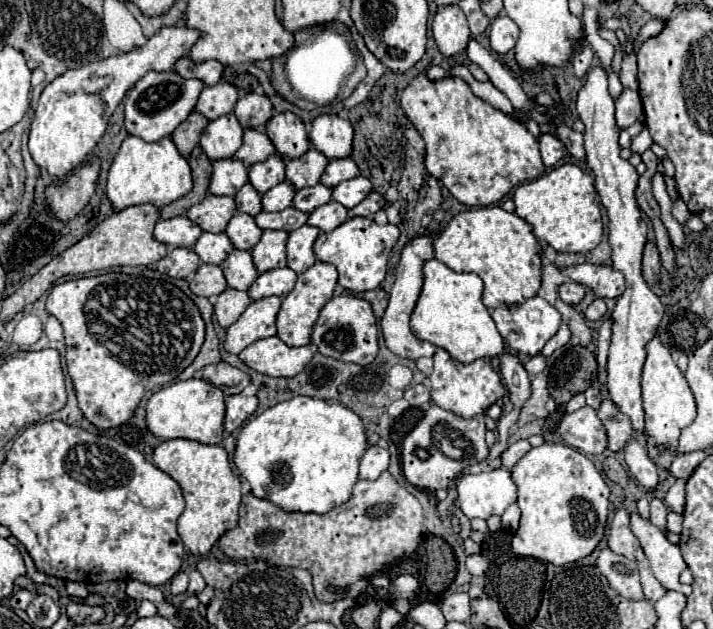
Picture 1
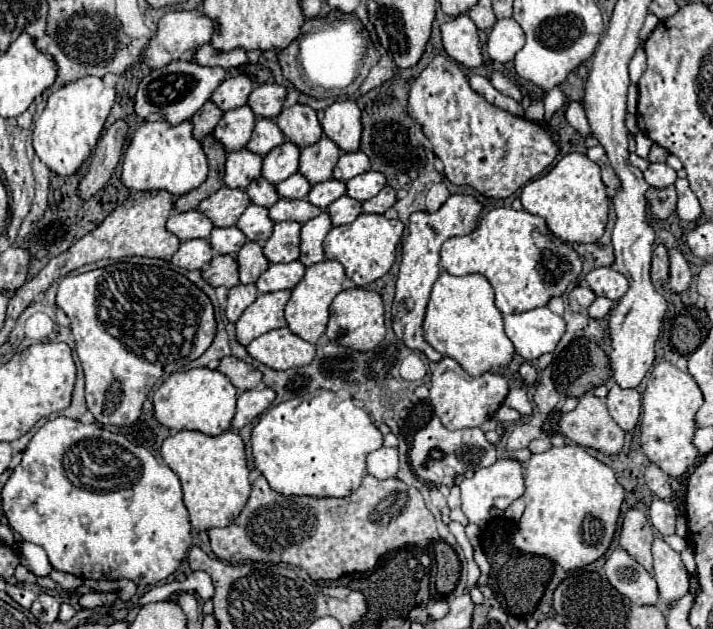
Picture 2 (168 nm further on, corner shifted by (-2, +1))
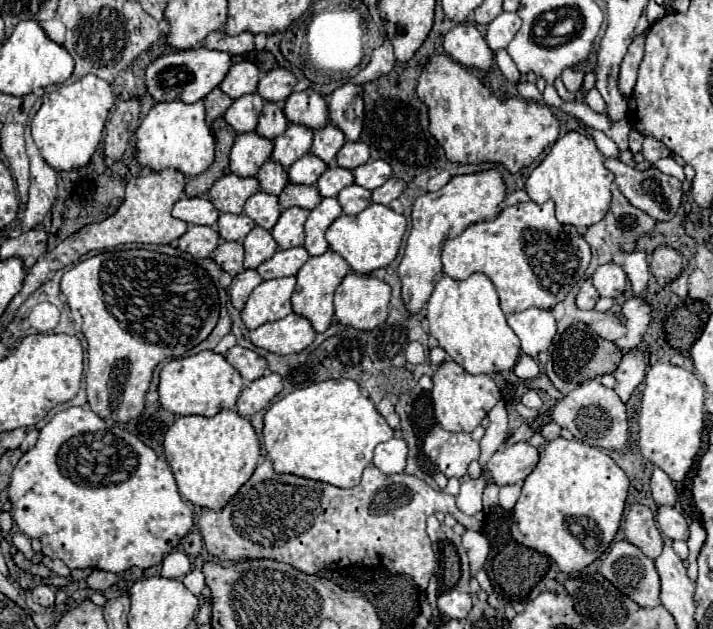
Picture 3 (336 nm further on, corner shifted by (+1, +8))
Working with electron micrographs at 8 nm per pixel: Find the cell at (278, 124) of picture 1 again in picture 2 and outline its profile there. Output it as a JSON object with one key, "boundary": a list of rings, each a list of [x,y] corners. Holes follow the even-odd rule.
{"boundary":[[[297,103],[289,109],[283,109],[277,115],[275,123],[283,131],[285,139],[295,143],[297,147],[309,147],[309,145],[317,143],[323,135],[317,113],[307,105]]]}

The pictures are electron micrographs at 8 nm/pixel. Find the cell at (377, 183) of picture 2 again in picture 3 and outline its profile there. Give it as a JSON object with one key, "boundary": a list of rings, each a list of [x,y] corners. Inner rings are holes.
{"boundary":[[[370,160],[354,170],[354,178],[356,178],[354,182],[362,188],[368,188],[368,190],[376,190],[390,176],[392,176],[392,168],[384,160]]]}

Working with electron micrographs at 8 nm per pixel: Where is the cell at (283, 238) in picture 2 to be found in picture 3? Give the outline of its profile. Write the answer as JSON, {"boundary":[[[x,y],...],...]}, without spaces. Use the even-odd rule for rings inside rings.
{"boundary":[[[298,206],[288,208],[280,214],[276,226],[272,228],[272,236],[282,250],[304,244],[304,222],[308,214],[310,214],[308,210]]]}

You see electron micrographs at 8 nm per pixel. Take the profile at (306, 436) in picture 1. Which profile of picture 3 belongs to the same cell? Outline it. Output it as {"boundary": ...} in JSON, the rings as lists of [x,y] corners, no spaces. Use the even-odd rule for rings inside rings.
{"boundary":[[[348,378],[326,380],[300,388],[274,402],[264,416],[264,446],[280,474],[296,474],[322,480],[338,488],[360,484],[362,470],[372,464],[376,444],[394,436],[394,430],[378,414],[374,402]]]}

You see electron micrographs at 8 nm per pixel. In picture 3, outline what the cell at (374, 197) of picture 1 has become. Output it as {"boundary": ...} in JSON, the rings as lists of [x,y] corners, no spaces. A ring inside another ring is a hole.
{"boundary":[[[392,176],[384,186],[376,188],[372,192],[372,202],[378,202],[378,204],[390,204],[392,200],[396,200],[404,190],[404,182],[396,176]]]}

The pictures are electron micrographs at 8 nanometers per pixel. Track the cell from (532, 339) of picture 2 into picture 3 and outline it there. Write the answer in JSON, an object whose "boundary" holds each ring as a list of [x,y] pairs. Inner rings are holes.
{"boundary":[[[528,308],[508,316],[508,324],[522,342],[522,352],[536,358],[542,350],[548,350],[556,334],[556,320],[550,310]]]}

